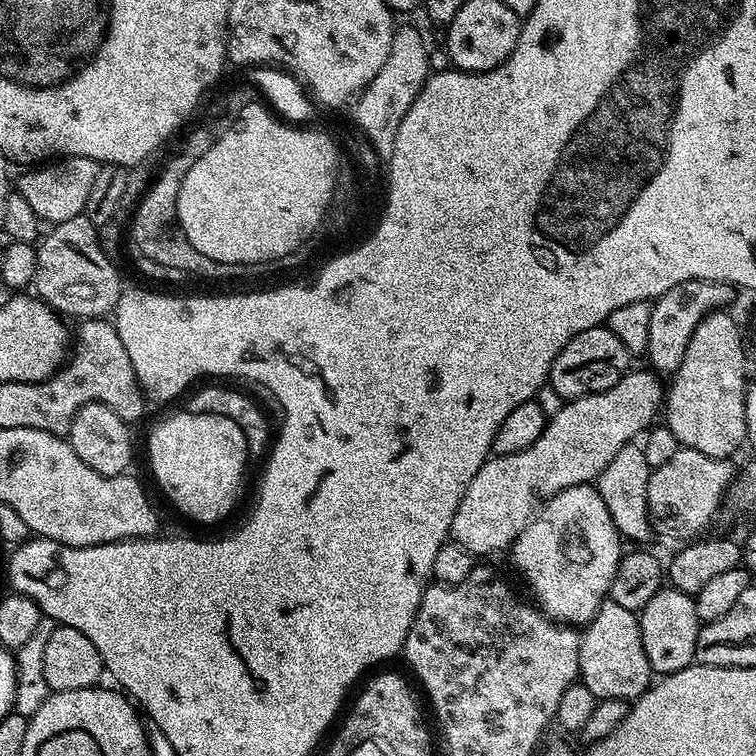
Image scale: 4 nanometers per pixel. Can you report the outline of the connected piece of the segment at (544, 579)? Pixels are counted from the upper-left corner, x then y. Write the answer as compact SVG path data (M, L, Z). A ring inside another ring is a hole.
M579 484L551 496L524 527L524 532L518 534L510 546L510 553L512 552L513 566L524 575L524 580L532 591L531 599L544 615L557 624L587 626L608 599L610 582L614 582L614 574L622 555L620 544L622 545L620 531L614 526L614 518L610 518L610 510L606 510L606 502L602 502L602 494L598 494L592 484Z

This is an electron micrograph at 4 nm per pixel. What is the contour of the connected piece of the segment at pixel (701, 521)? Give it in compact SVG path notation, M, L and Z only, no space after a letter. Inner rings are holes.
M689 448L675 449L675 453L657 469L649 473L647 482L648 520L659 536L686 542L695 539L721 508L728 485L734 476L728 462L712 459Z

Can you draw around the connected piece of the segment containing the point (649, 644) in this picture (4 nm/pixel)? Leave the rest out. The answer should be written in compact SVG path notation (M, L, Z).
M664 586L661 587L658 594L654 594L654 598L650 598L650 602L646 602L646 606L638 615L640 617L640 629L642 630L642 646L646 650L646 658L650 662L653 673L677 672L695 661L696 643L702 622L696 613L696 601L693 597L682 594L677 588Z

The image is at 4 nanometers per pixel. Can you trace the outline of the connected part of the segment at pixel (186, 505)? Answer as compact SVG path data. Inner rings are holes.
M181 410L177 416L168 416L152 433L148 436L148 464L152 467L152 476L156 479L156 484L168 495L168 500L184 516L189 516L192 520L197 520L200 524L216 524L223 516L228 516L232 512L232 507L236 504L236 495L240 492L240 483L244 480L244 467L250 463L246 438L242 430L238 430L235 422L230 422L230 418L222 418L222 414L194 414L187 410Z

